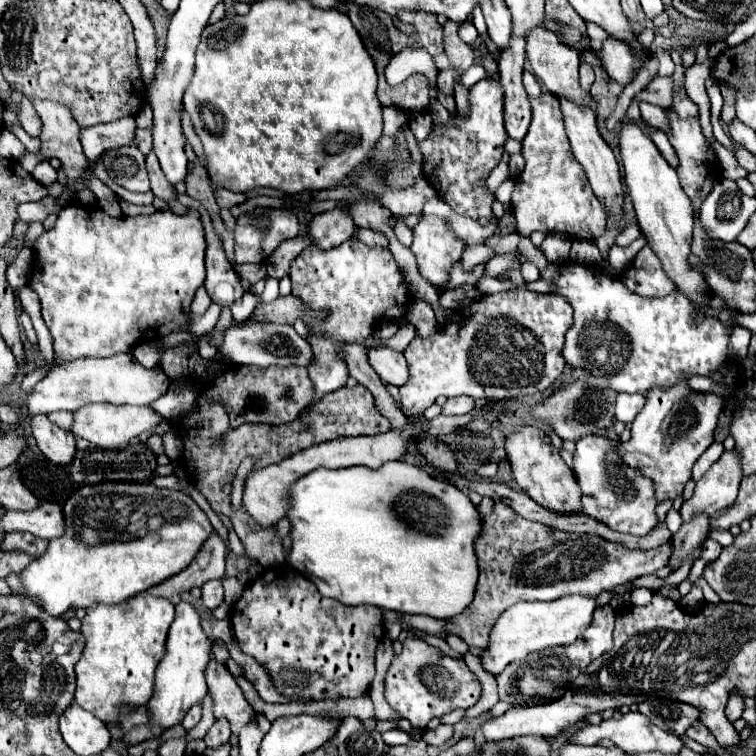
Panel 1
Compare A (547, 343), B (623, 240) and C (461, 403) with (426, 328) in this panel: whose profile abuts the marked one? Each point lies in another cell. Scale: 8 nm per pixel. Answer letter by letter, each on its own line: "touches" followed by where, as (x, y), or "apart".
A: touches (430, 336)
B: apart
C: apart

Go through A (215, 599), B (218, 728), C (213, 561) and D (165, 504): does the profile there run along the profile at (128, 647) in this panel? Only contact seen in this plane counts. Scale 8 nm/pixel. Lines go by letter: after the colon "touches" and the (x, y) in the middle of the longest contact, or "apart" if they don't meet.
A: apart
B: apart
C: touches (157, 596)
D: touches (115, 603)

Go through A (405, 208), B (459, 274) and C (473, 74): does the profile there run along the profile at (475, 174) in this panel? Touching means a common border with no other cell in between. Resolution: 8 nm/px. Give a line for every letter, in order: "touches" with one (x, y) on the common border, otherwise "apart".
A: touches (430, 184)
B: apart
C: touches (477, 82)

